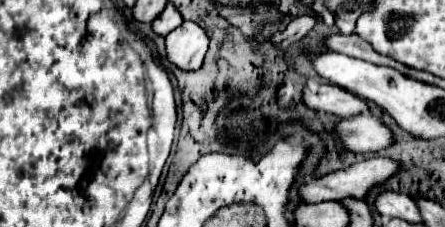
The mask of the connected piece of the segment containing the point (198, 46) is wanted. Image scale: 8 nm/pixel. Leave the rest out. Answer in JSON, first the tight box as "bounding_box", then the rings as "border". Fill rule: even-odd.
{"bounding_box":[166,21,208,69],"border":[[[184,21],[166,35],[166,57],[180,69],[198,69],[208,51],[206,29],[194,21]]]}

